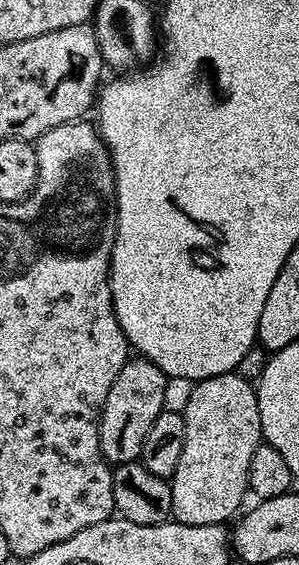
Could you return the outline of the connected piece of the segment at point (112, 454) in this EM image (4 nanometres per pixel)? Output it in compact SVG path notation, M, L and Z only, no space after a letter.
M141 357L129 358L118 373L100 413L100 450L109 464L137 460L147 431L164 409L167 377L157 365Z

